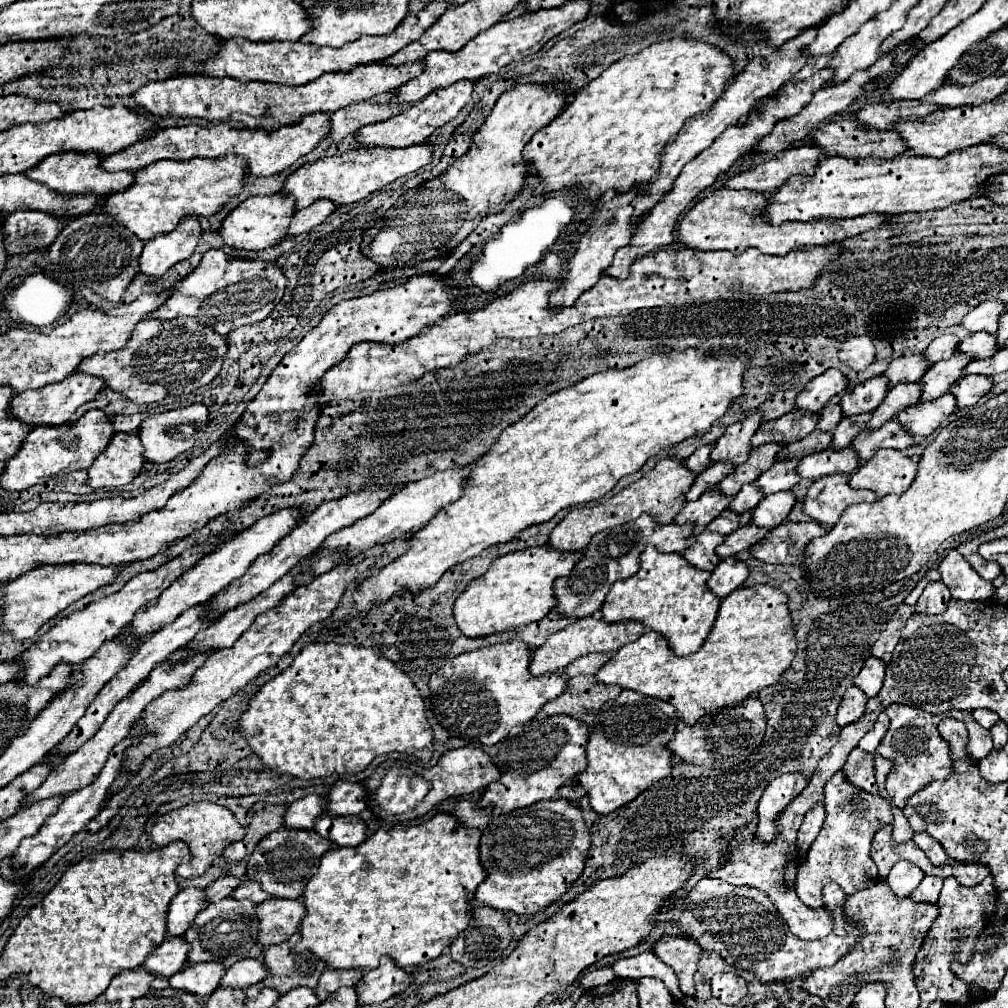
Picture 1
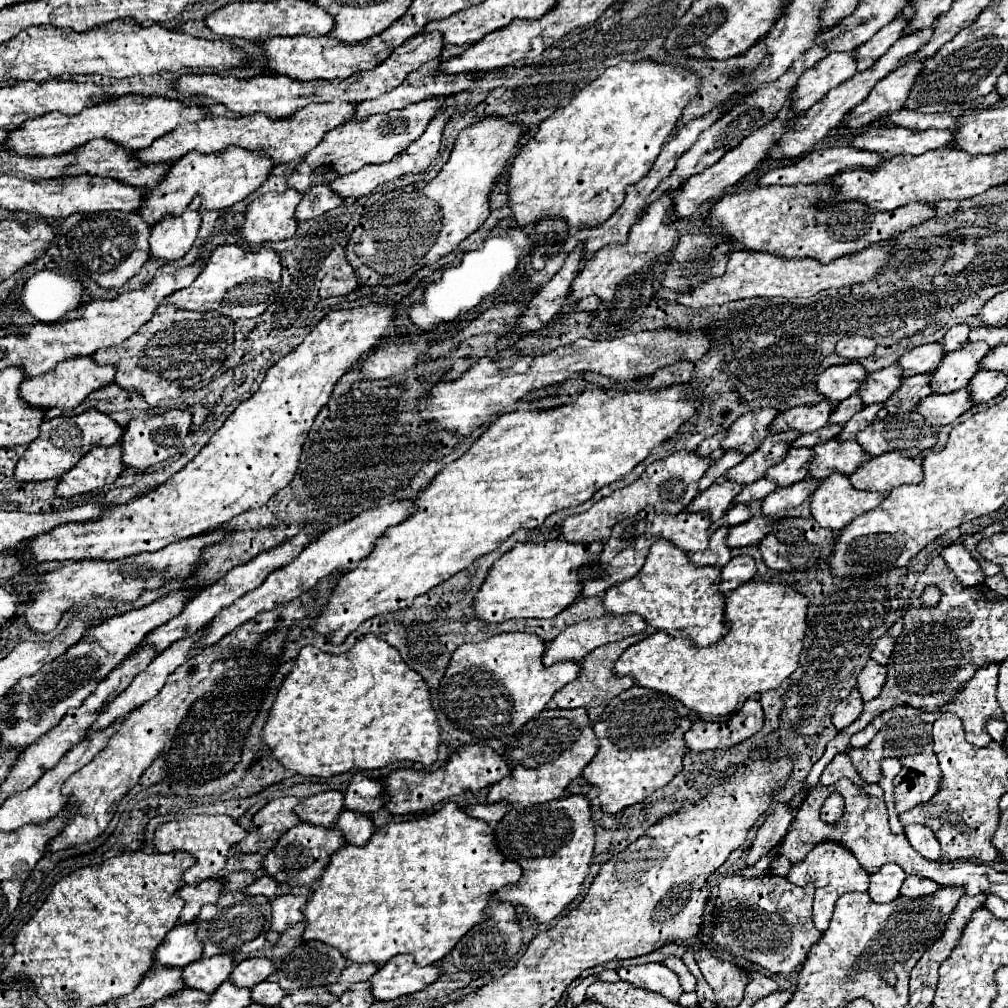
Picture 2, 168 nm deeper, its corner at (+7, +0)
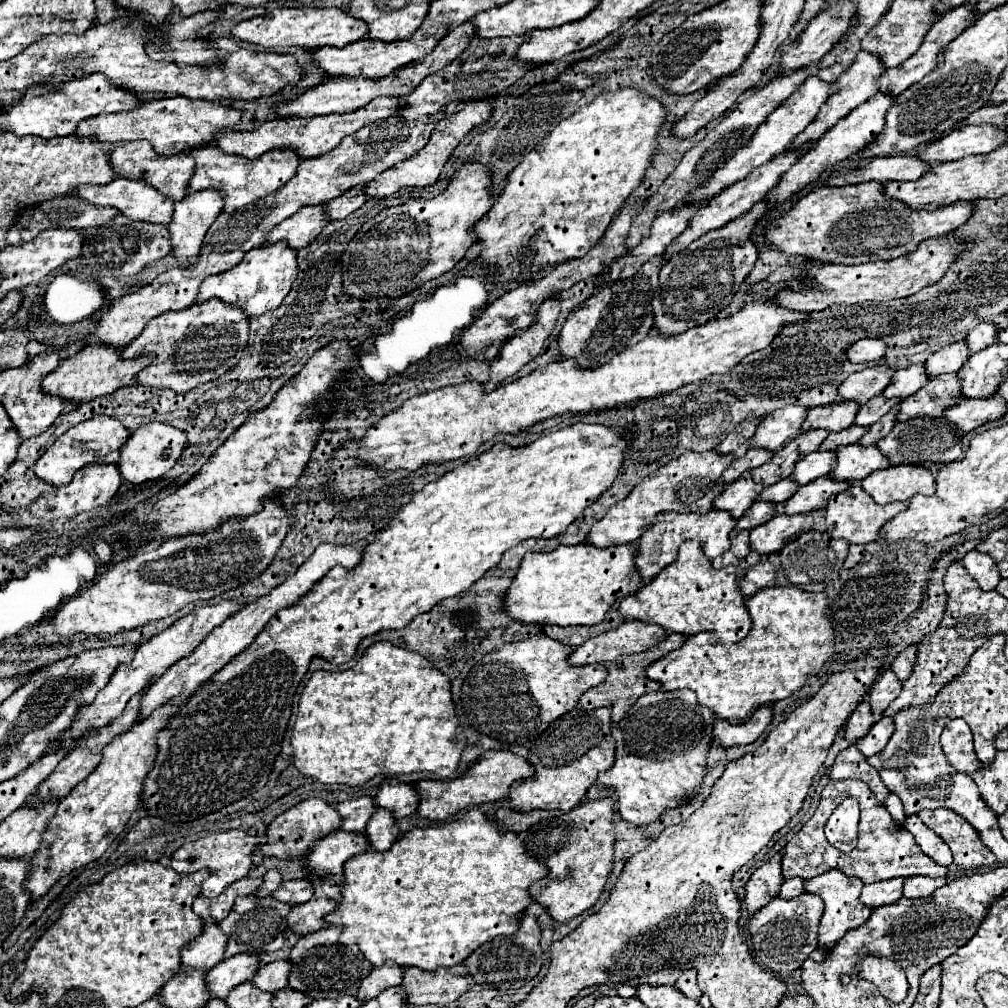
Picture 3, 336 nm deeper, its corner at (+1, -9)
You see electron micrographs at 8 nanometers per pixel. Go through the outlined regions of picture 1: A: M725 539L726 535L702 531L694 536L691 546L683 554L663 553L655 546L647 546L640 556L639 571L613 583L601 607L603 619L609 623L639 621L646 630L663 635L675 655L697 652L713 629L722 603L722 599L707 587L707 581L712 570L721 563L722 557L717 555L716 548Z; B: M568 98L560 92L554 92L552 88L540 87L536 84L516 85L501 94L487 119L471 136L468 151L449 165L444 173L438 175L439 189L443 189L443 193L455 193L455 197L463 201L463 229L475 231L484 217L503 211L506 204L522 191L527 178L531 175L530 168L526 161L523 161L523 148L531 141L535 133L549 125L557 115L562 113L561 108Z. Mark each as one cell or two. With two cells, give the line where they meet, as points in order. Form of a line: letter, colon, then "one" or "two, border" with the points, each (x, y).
A: two, border (683, 554), (693, 566), (710, 572)
B: one

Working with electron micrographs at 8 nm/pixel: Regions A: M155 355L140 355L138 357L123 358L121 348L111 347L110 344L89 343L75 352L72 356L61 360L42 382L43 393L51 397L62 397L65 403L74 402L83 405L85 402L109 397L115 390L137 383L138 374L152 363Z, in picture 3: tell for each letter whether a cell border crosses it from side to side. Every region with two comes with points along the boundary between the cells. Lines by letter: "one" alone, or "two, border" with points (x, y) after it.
A: one

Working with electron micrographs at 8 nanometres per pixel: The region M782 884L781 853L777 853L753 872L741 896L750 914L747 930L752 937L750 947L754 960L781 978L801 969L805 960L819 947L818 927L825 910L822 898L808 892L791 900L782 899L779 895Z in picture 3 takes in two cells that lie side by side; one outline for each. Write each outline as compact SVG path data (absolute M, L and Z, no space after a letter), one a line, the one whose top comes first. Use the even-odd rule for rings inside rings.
M777 853L756 869L746 883L745 892L741 897L746 902L749 914L756 914L763 906L778 897L782 884L781 853Z
M805 892L791 900L778 895L756 914L749 915L747 930L752 937L751 953L757 965L781 978L801 969L805 960L819 947L818 927L824 910L822 898Z

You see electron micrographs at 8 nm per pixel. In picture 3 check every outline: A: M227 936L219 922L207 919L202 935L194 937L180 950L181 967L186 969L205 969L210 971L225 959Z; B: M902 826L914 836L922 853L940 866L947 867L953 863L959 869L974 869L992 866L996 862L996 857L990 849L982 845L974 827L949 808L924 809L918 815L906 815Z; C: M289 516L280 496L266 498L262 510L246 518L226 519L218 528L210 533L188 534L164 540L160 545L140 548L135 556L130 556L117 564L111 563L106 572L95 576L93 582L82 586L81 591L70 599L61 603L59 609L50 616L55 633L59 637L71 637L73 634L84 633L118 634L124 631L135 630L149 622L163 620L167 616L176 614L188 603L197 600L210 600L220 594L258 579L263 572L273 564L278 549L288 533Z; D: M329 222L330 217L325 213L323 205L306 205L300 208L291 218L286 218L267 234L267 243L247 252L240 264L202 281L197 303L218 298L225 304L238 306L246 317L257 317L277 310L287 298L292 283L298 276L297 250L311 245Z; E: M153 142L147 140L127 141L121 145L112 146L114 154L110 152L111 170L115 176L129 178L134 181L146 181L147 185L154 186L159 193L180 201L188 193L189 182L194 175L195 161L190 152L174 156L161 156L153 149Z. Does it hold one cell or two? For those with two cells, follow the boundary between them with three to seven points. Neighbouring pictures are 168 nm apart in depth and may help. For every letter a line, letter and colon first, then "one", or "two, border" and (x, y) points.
A: one
B: two, border (918, 815), (919, 819), (949, 847), (953, 862)
C: one
D: two, border (267, 243), (284, 240), (296, 251)
E: one

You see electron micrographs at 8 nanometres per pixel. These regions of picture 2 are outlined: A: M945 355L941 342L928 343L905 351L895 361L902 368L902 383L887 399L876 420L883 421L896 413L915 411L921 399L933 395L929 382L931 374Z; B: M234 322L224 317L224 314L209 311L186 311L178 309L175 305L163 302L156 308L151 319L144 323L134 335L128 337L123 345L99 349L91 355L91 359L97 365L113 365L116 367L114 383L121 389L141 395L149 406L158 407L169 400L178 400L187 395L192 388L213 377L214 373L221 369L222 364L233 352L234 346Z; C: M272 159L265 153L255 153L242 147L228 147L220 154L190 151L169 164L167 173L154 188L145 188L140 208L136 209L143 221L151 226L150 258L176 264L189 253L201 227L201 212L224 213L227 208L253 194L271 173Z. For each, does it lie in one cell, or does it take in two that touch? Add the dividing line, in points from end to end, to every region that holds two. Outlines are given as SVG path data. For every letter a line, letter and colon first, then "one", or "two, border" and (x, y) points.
A: two, border (931, 373), (912, 374), (903, 379)
B: one
C: two, border (200, 212), (198, 210), (200, 201), (196, 197), (178, 215), (165, 216), (151, 226)

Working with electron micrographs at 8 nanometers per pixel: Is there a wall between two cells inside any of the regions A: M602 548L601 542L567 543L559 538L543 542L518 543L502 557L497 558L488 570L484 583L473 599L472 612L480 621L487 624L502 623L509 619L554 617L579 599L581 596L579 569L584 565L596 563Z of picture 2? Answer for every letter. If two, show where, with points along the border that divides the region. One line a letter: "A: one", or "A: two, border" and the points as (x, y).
A: one

